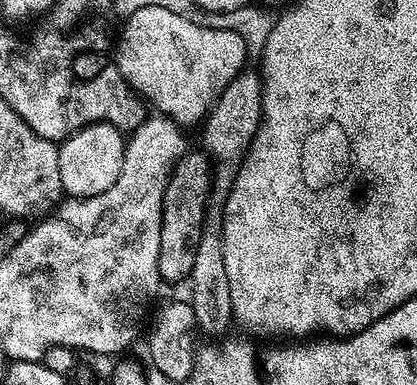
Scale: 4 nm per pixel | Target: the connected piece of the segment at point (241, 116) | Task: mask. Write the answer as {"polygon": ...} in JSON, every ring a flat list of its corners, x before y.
{"polygon":[[245,69,228,83,212,106,203,128,204,152,209,156,213,166,213,178,210,180,208,209,205,210,203,233,200,235,199,247,196,249,195,265,189,278,193,291,189,302,194,309,196,326,213,337,223,334,233,325,233,306,231,305,231,287,227,282,227,269,223,262,222,221,224,205,234,185,234,179,261,126,262,85,264,78,257,70]]}

